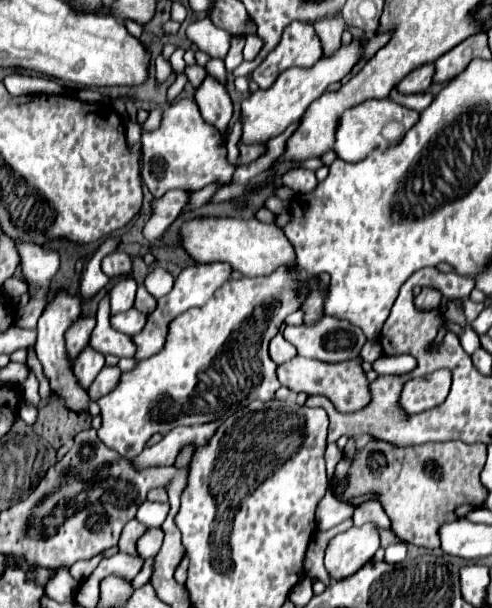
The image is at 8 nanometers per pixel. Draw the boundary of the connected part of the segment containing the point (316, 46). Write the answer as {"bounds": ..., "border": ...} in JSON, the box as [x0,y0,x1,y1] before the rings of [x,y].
{"bounds":[253,24,321,88],"border":[[[289,24],[283,30],[281,42],[269,52],[269,56],[253,70],[253,80],[259,88],[269,88],[277,76],[287,68],[311,68],[321,56],[321,42],[307,24]]]}

